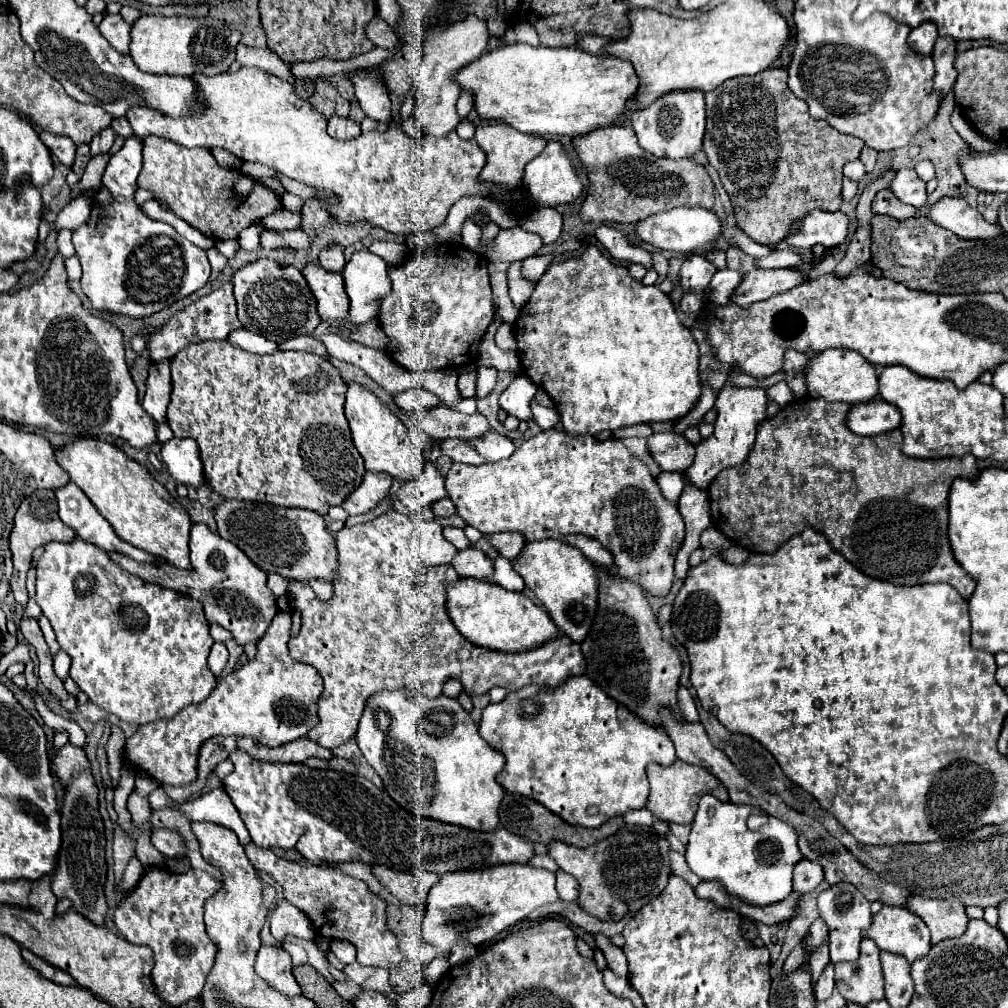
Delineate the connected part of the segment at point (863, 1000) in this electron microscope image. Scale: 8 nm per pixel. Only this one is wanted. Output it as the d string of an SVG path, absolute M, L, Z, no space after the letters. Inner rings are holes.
M863 938L861 956L855 962L835 964L835 982L841 996L849 1002L865 1006L871 1000L883 998L883 972L879 948L873 940Z

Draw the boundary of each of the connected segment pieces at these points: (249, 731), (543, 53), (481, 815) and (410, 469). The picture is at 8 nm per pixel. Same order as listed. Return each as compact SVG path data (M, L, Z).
M273 630L265 632L265 636L259 640L257 658L241 666L239 670L231 672L229 676L217 680L215 690L209 694L205 702L191 704L177 712L169 720L155 720L151 724L139 726L139 730L125 740L125 764L133 772L147 774L161 786L185 786L197 780L197 748L201 748L203 742L215 736L251 736L253 740L265 744L265 746L279 746L287 744L291 740L307 736L307 732L317 722L317 698L323 692L323 682L319 672L299 660L293 660L287 650L287 642L291 638L289 630Z
M505 44L465 64L455 74L461 90L473 94L473 108L483 120L501 120L525 134L581 136L595 128L621 124L625 104L639 78L633 64L613 56L595 56L581 48Z
M411 688L375 692L365 704L355 740L369 766L381 776L385 792L407 812L417 818L431 818L469 830L493 832L497 828L499 804L505 790L497 784L495 776L503 770L505 760L501 752L495 752L479 736L477 724L455 698L427 698Z
M349 384L345 400L345 416L353 432L353 442L359 454L363 456L365 468L369 472L385 472L397 480L399 478L413 480L423 472L423 458L409 454L407 426L373 392L369 392L359 384Z

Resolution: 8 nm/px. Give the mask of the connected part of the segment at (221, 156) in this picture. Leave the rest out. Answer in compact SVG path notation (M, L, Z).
M213 148L213 150L211 150L211 154L215 156L217 164L219 164L219 166L223 166L223 168L233 168L233 170L239 170L239 168L243 166L243 162L241 162L235 154L231 154L231 152L223 150L223 148Z

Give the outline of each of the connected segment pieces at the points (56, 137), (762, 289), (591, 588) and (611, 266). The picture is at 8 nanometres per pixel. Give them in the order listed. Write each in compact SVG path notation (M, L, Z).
M41 132L39 134L43 144L49 148L49 152L59 158L65 166L71 166L73 164L73 158L75 158L75 150L77 146L73 144L73 140L69 136L61 136L61 134L53 134L53 132Z
M791 268L751 270L749 274L743 276L739 286L733 290L731 300L741 308L749 308L753 302L761 302L761 300L767 300L775 294L787 292L787 290L799 286L801 282L805 282L803 272L791 270Z
M541 540L527 544L523 552L513 560L513 568L525 580L525 586L535 592L543 602L551 620L565 632L573 642L581 644L593 626L593 612L597 610L599 598L599 572L595 564L583 556L583 552L561 540Z
M589 246L581 258L553 264L543 274L543 278L537 282L537 288L531 300L521 308L521 316L515 322L515 336L519 342L519 354L521 354L521 364L525 374L533 380L533 384L543 388L551 396L567 434L597 434L601 430L617 430L617 428L641 424L641 422L673 422L685 416L699 402L699 396L701 396L699 346L695 338L691 336L689 328L681 324L669 296L663 294L657 286L643 286L639 280L633 280L623 264L611 262L595 246Z

